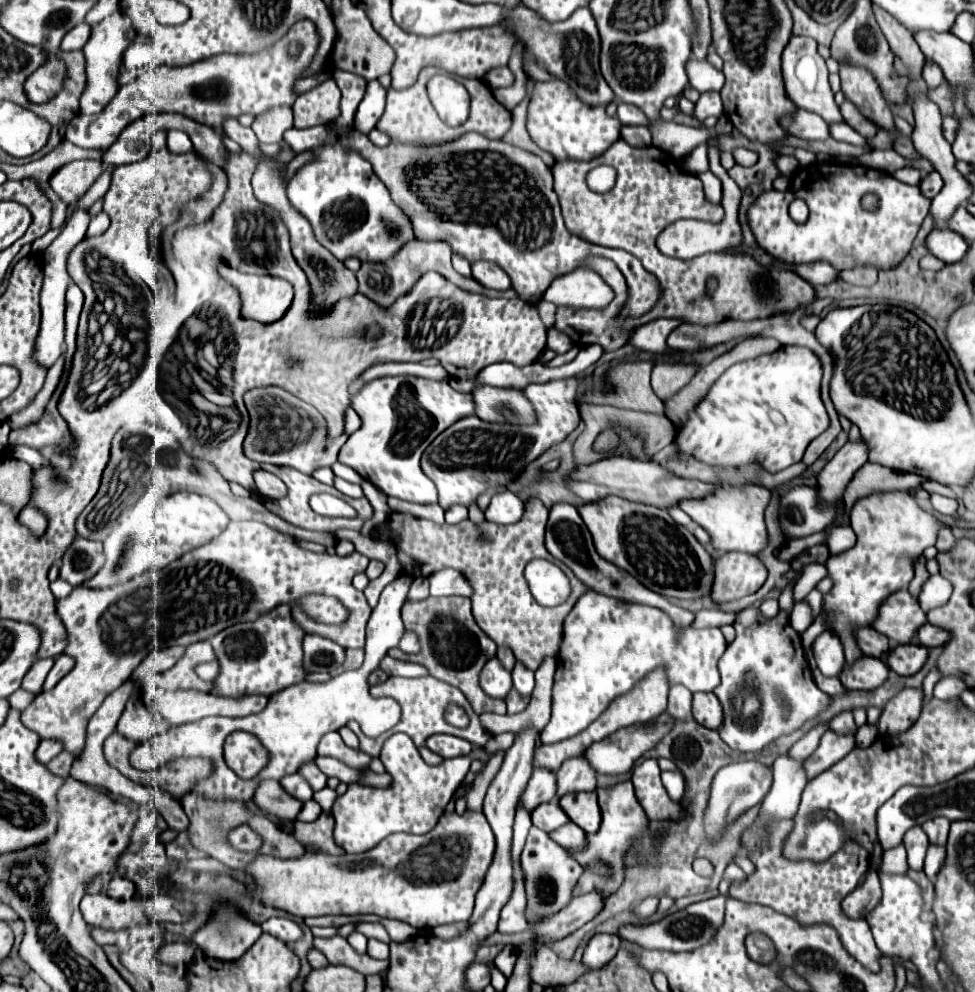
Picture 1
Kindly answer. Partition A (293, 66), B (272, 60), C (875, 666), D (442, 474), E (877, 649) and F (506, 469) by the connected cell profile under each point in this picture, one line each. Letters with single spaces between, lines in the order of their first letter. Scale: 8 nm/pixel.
A B
C
D F
E

